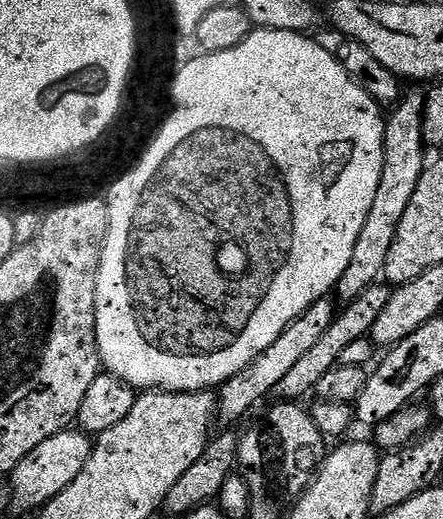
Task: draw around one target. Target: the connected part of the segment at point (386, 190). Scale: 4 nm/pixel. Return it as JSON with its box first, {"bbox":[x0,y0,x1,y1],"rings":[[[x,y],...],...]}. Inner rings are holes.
{"bbox":[334,92,425,303],"rings":[[[404,92],[399,98],[398,105],[390,110],[386,118],[381,184],[377,187],[377,196],[373,198],[373,208],[369,210],[369,216],[365,219],[365,227],[361,227],[361,235],[357,235],[357,244],[353,247],[353,259],[349,259],[349,267],[345,267],[345,275],[341,275],[341,279],[335,284],[334,292],[339,293],[340,302],[348,303],[357,299],[357,295],[361,295],[365,287],[373,287],[383,276],[385,259],[389,259],[389,247],[393,247],[393,239],[397,239],[397,227],[401,227],[401,219],[413,200],[413,191],[417,191],[417,183],[425,168],[424,100],[422,92]]]}

